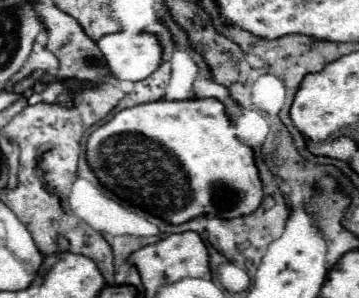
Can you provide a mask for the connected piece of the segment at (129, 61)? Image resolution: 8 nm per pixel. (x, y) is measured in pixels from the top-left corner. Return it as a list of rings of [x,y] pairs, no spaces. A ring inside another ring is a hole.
[[[114,32],[102,36],[98,46],[118,80],[144,80],[162,64],[162,46],[150,32]]]

